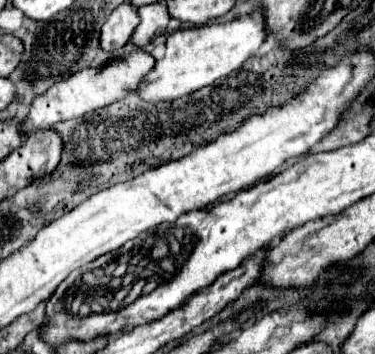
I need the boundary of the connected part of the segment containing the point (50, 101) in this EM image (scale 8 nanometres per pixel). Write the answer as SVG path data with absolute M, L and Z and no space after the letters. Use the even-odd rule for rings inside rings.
M134 49L134 51L124 53L122 57L110 59L106 65L100 65L98 69L82 69L82 71L74 73L74 77L68 77L66 81L52 85L46 91L46 95L40 95L34 99L30 113L22 123L22 131L30 133L34 127L50 129L58 121L76 119L76 117L82 117L90 111L106 107L114 101L120 101L122 97L126 97L128 93L138 89L138 81L142 81L142 77L146 77L146 73L150 69L154 69L154 61L156 59L148 51Z

